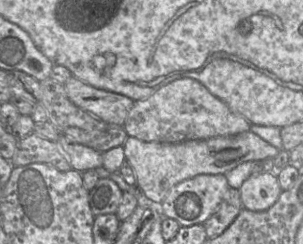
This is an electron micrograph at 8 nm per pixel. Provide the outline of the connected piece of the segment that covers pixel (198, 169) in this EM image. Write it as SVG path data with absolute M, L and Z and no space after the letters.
M250 131L178 143L146 142L127 136L123 149L126 161L134 169L136 186L141 194L157 203L161 203L170 189L184 180L201 174L225 174L247 161L273 159L279 152Z

